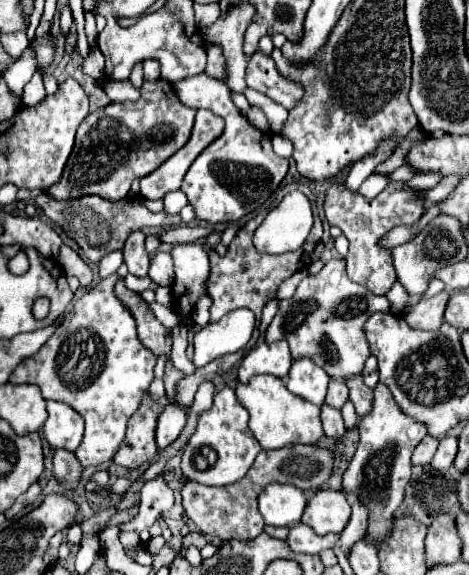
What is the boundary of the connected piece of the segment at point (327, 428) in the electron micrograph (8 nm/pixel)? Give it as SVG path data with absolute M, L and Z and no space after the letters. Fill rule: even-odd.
M322 404L322 426L324 426L324 434L328 438L340 438L342 432L346 432L340 410L336 410L328 404Z

